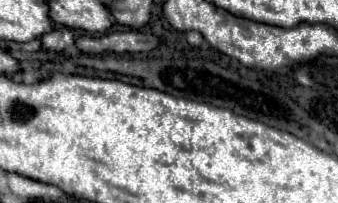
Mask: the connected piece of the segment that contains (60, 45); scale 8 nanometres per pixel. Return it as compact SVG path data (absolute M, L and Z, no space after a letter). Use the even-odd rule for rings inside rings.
M58 27L46 35L42 35L42 49L46 51L64 51L74 45L74 35L68 27Z

